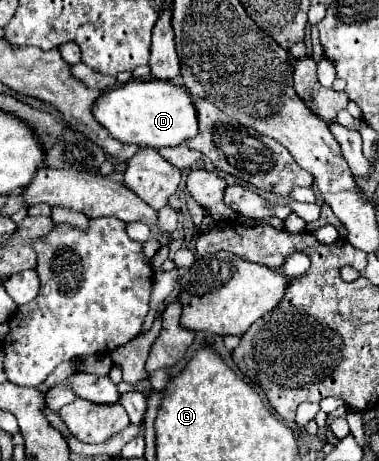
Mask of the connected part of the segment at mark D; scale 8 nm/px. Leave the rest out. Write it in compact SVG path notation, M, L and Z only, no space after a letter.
M130 80L104 92L92 112L110 136L124 144L150 146L158 150L164 146L180 146L198 134L198 114L188 90L168 80Z

